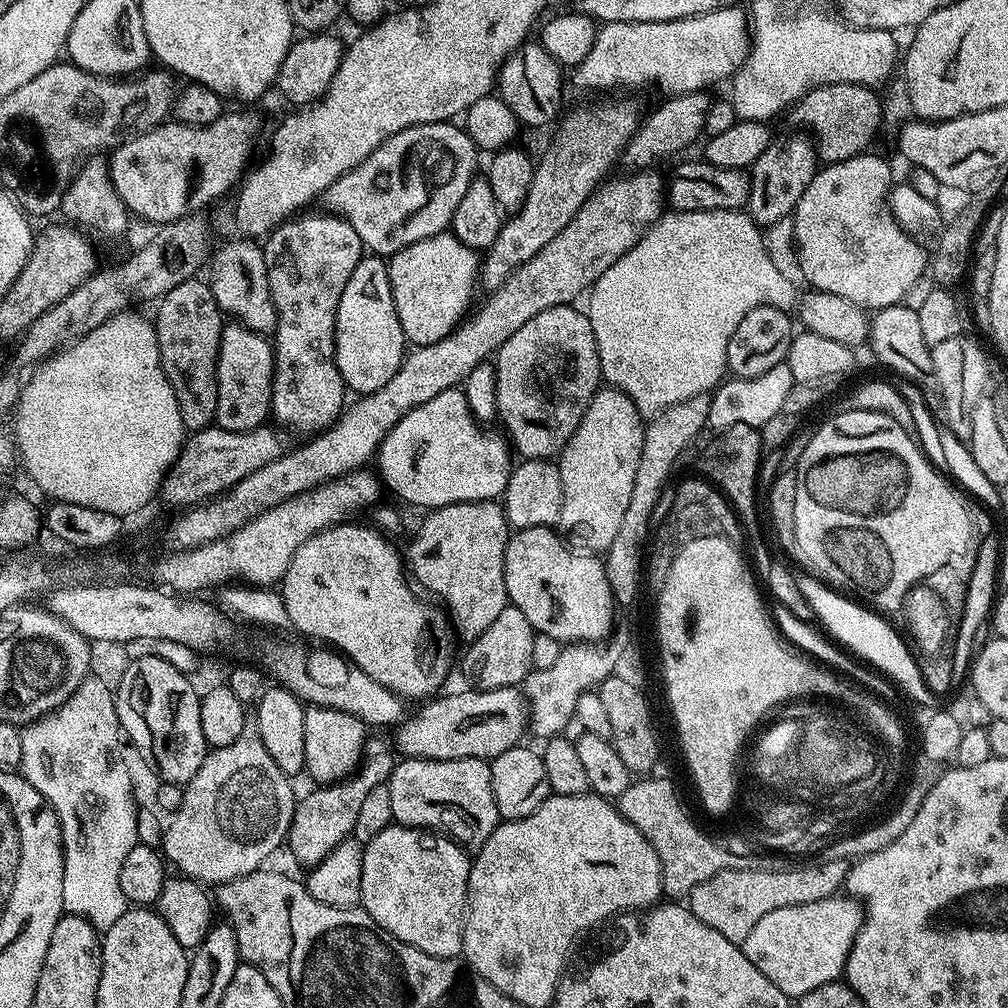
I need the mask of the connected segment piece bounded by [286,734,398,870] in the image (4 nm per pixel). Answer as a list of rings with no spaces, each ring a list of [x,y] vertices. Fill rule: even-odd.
[[[380,734],[372,735],[365,739],[362,763],[351,776],[313,787],[313,792],[299,797],[296,812],[292,815],[292,825],[288,828],[286,848],[292,851],[292,856],[298,863],[305,864],[305,869],[310,870],[318,862],[322,862],[322,858],[326,858],[326,854],[330,854],[330,850],[334,850],[338,842],[352,836],[354,821],[358,819],[358,809],[362,807],[362,798],[366,798],[366,794],[374,790],[374,786],[388,783],[388,775],[392,773],[398,760],[389,741],[387,744]]]

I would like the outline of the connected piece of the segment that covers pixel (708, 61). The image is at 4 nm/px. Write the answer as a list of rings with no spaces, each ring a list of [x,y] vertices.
[[[737,6],[734,8],[719,8],[713,12],[706,14],[694,14],[690,18],[674,18],[670,22],[610,22],[609,24],[600,24],[596,30],[594,38],[594,46],[590,46],[590,54],[586,54],[586,58],[582,58],[582,62],[576,65],[574,75],[576,75],[576,84],[580,88],[597,88],[598,91],[604,92],[600,94],[608,94],[611,88],[652,88],[656,87],[658,91],[664,92],[665,97],[681,96],[687,92],[703,92],[712,90],[715,84],[720,84],[735,76],[737,70],[744,64],[744,60],[748,56],[750,47],[750,20],[746,15],[745,9]]]

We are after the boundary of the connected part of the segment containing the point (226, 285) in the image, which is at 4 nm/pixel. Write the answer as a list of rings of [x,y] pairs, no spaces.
[[[236,238],[233,244],[226,245],[217,256],[214,256],[211,268],[212,293],[221,312],[245,324],[246,327],[253,328],[256,332],[275,333],[276,303],[272,301],[270,294],[263,247],[251,239]]]

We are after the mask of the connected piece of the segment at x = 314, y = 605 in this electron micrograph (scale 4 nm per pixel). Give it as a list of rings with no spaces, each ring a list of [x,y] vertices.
[[[356,522],[336,524],[332,528],[315,532],[306,542],[302,542],[302,546],[298,546],[294,558],[290,558],[290,566],[286,570],[282,581],[282,595],[284,597],[284,605],[286,606],[286,614],[288,615],[288,624],[291,627],[296,627],[304,636],[313,636],[316,639],[313,641],[323,642],[325,645],[331,646],[335,651],[347,657],[357,668],[360,668],[366,674],[370,674],[370,678],[374,678],[374,682],[386,686],[386,690],[390,690],[396,696],[407,698],[409,701],[411,701],[410,699],[416,700],[415,702],[423,701],[425,698],[435,697],[443,689],[440,687],[443,686],[444,679],[447,678],[448,671],[452,668],[452,640],[454,641],[454,629],[443,607],[437,606],[435,603],[433,603],[434,605],[423,604],[412,593],[413,585],[406,575],[406,564],[402,559],[401,549],[399,552],[388,541],[391,539],[385,533],[381,532],[379,528],[375,526],[369,526],[367,528],[364,524],[352,523]]]

